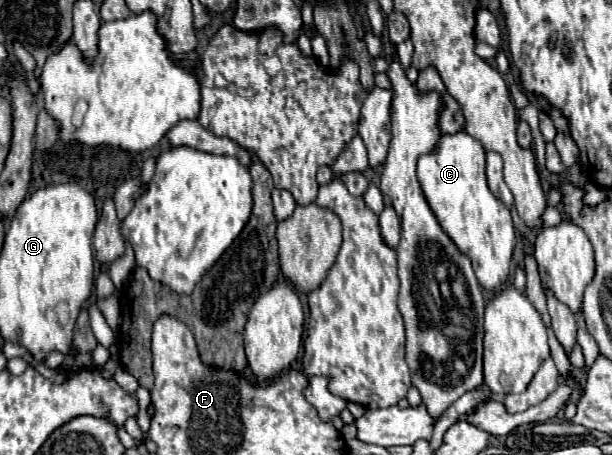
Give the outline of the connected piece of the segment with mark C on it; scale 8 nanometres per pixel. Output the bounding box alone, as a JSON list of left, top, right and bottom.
[417,131,516,291]

